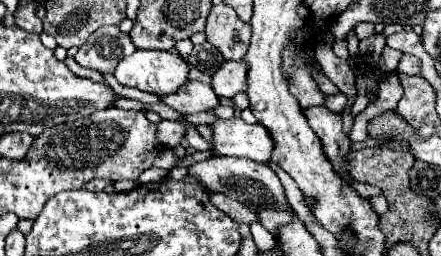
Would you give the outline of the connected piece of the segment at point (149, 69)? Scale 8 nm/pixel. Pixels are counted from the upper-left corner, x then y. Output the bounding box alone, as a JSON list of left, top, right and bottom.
[114,49,190,95]

